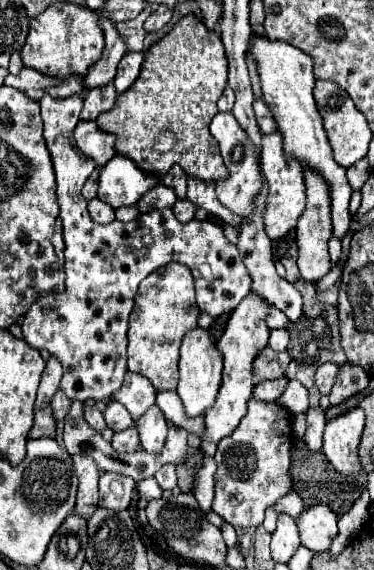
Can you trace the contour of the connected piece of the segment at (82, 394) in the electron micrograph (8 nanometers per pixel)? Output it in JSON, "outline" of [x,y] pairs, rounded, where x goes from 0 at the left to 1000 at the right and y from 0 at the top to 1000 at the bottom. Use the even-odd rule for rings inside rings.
{"outline":[[[120,165],[104,182],[110,182],[110,204],[120,218],[120,249],[136,267],[147,312],[152,312],[147,337],[152,337],[152,358],[163,368],[163,386],[168,386],[168,411],[174,411],[174,502],[179,509],[168,516],[136,516],[131,523],[104,523],[99,530],[88,530],[88,537],[78,540],[56,568],[61,596],[78,607],[94,607],[99,614],[126,614],[136,625],[147,625],[163,635],[168,642],[163,684],[174,688],[184,702],[291,705],[302,691],[318,684],[324,667],[340,653],[340,642],[334,642],[340,565],[345,565],[345,547],[356,540],[366,505],[382,488],[393,488],[409,474],[452,460],[484,460],[505,467],[521,488],[532,544],[564,558],[586,558],[596,551],[623,547],[650,526],[650,519],[671,509],[666,477],[655,474],[655,463],[644,460],[644,449],[634,446],[628,428],[618,428],[596,414],[591,396],[559,386],[548,389],[511,386],[500,393],[484,393],[468,386],[457,365],[404,368],[393,375],[377,375],[377,382],[340,393],[334,389],[297,389],[286,396],[254,393],[249,382],[238,379],[233,351],[217,340],[227,316],[254,298],[254,284],[233,277],[201,256],[201,246],[195,246],[195,225],[211,214],[222,172],[211,165],[195,165],[179,172],[142,172]]]}

